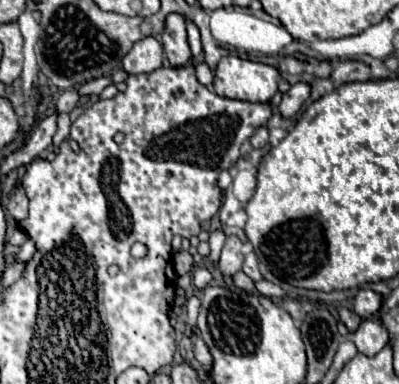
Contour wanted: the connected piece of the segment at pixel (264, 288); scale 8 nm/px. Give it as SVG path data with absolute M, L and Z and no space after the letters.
M265 279L257 282L257 284L255 284L255 287L260 294L266 297L283 298L287 294L287 292L283 290L280 286L273 284Z

